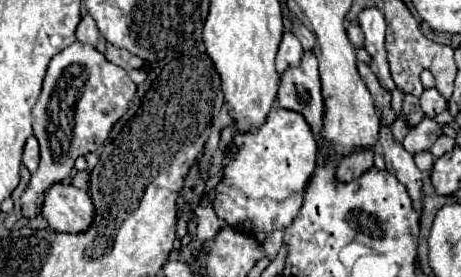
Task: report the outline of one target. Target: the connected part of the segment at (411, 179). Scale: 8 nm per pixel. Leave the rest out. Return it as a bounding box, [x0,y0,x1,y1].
[378,126,424,214]

